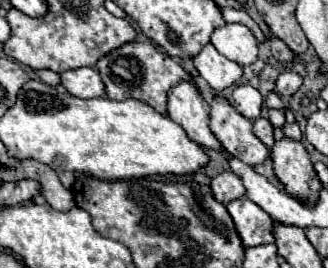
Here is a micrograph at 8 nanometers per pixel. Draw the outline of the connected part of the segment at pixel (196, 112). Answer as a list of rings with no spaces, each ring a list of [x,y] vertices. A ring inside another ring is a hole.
[[[184,80],[172,86],[172,90],[168,90],[168,116],[204,148],[222,150],[220,142],[208,128],[208,112],[210,112],[208,98],[194,82]]]

